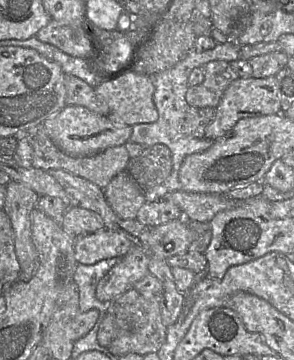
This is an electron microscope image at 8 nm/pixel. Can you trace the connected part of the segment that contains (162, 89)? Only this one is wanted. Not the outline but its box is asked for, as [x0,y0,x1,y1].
[129,39,240,202]

